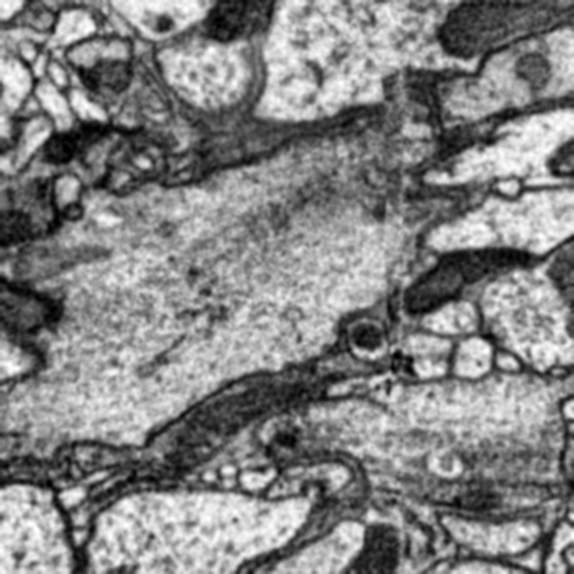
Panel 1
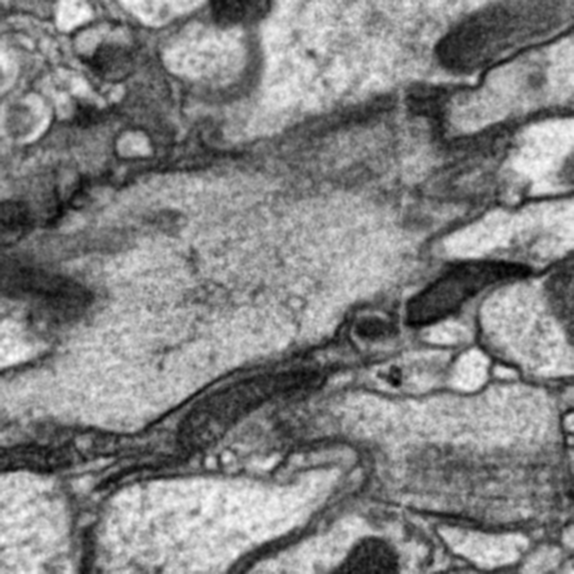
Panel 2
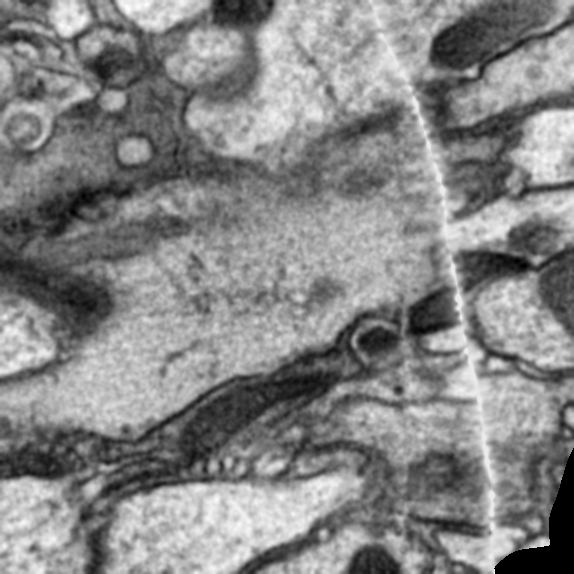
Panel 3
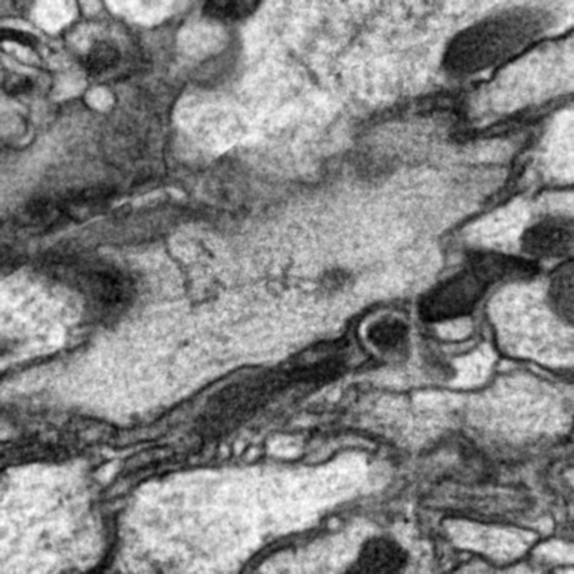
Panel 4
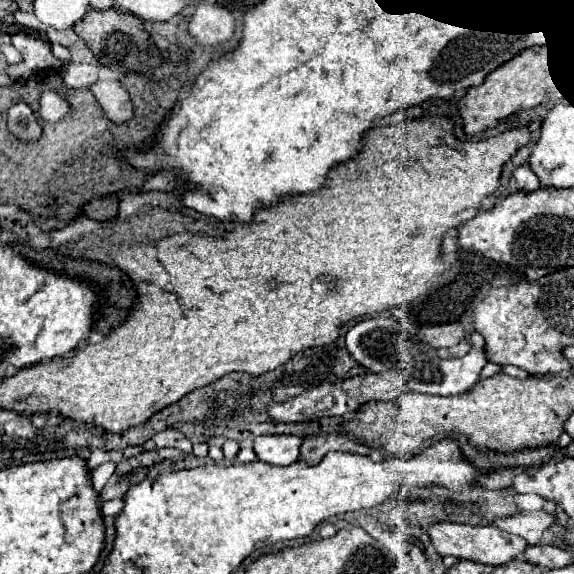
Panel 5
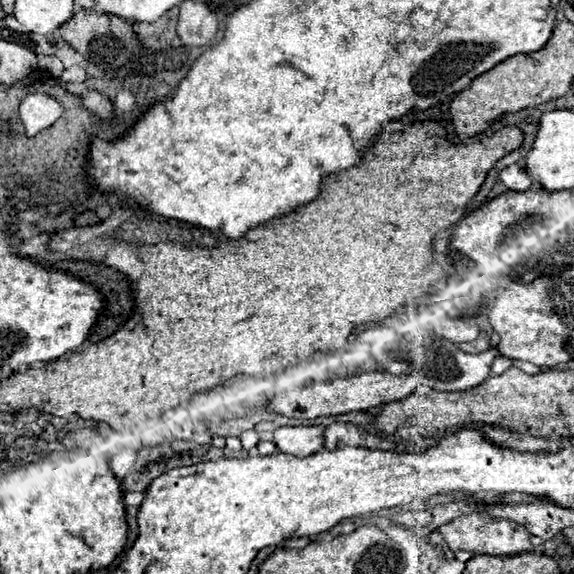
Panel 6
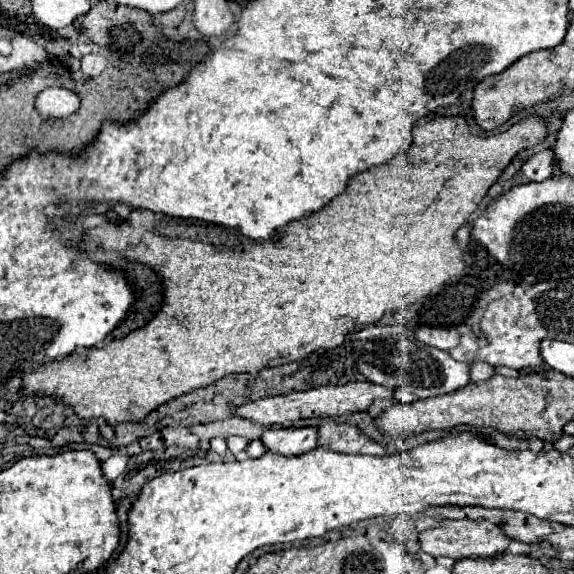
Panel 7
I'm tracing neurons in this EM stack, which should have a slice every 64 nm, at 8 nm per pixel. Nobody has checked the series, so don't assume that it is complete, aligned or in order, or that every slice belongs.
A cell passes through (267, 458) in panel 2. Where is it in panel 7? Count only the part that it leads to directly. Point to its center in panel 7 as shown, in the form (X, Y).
(285, 442)

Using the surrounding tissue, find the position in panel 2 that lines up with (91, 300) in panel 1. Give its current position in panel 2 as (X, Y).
(92, 288)

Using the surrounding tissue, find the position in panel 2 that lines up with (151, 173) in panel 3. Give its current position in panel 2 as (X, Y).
(149, 166)

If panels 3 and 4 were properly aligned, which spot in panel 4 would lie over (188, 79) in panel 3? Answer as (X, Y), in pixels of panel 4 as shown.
(175, 77)

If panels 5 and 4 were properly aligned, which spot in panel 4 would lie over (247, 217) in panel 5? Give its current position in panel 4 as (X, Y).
(258, 212)

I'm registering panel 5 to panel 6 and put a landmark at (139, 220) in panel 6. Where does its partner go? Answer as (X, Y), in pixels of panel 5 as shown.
(155, 215)

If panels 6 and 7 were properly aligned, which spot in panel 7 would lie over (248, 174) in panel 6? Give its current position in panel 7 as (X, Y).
(264, 169)

